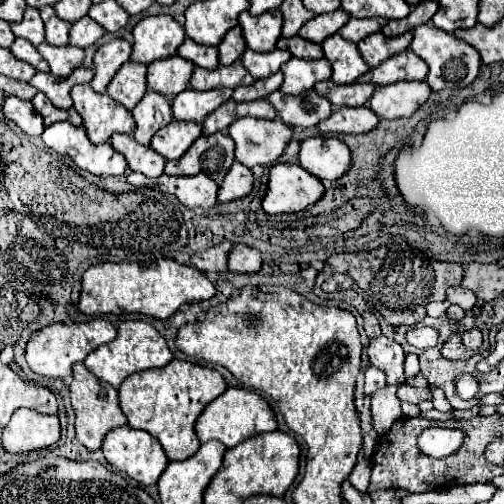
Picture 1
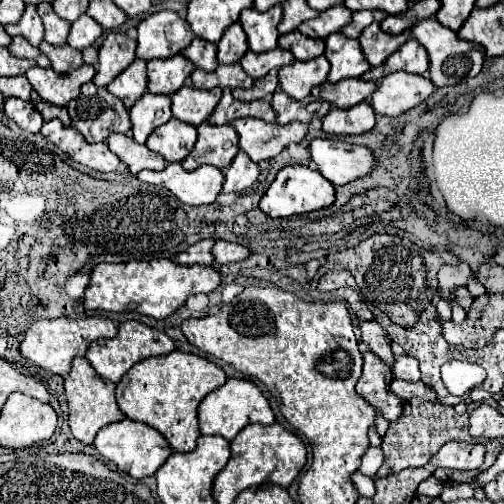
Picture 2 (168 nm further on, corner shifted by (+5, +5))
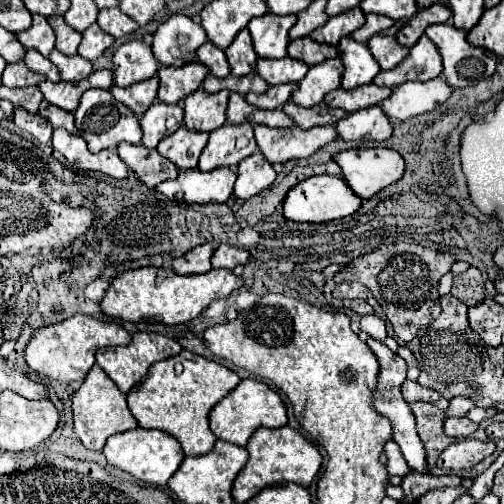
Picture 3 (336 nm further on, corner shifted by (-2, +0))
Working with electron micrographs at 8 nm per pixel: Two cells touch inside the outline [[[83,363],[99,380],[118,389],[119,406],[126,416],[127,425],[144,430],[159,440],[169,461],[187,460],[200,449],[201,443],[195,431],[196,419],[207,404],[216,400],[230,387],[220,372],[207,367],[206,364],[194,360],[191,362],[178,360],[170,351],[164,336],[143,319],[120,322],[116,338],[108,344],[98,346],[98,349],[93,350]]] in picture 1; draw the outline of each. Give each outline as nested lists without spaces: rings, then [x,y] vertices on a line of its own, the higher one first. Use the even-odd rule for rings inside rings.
[[[141,319],[120,322],[116,338],[108,344],[98,346],[98,349],[93,350],[83,363],[88,371],[92,372],[99,380],[119,389],[122,381],[128,376],[149,368],[161,368],[174,358],[164,336],[159,334],[150,323]]]
[[[176,357],[166,366],[137,372],[122,381],[119,406],[124,412],[127,425],[144,430],[160,441],[169,461],[187,460],[200,449],[195,431],[196,419],[207,404],[216,400],[230,387],[220,372],[196,361],[178,360]]]

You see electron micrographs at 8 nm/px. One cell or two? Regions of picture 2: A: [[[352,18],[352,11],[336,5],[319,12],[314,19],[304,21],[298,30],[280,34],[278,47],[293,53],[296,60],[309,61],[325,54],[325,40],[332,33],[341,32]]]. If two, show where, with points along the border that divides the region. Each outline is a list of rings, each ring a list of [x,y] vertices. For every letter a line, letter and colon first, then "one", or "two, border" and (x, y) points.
A: two, border (297, 30), (308, 36), (323, 39)

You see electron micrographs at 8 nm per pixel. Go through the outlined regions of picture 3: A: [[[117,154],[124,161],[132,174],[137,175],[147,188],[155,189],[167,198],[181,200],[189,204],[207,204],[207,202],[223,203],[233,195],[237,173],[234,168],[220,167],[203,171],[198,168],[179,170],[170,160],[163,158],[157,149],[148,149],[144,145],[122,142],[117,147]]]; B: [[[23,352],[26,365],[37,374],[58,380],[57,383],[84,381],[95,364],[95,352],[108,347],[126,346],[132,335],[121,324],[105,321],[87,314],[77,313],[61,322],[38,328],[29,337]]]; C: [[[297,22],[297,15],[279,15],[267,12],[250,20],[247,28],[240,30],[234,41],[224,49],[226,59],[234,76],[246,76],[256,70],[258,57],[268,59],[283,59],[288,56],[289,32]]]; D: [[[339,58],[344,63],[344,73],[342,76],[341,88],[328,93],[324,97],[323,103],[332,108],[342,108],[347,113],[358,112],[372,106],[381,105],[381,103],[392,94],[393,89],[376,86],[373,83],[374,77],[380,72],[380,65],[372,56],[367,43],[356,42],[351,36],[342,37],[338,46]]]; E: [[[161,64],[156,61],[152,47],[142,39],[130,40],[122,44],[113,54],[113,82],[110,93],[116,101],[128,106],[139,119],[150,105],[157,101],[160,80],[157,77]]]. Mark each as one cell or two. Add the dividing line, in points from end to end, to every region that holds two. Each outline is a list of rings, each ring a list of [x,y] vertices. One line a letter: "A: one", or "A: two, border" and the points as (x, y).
A: two, border (179, 170), (176, 177), (166, 179), (154, 188)
B: one
C: two, border (246, 29), (249, 31), (253, 49), (259, 56)
D: two, border (372, 83), (358, 85), (351, 89), (341, 87)
E: two, border (156, 76), (154, 75), (127, 86), (114, 85)

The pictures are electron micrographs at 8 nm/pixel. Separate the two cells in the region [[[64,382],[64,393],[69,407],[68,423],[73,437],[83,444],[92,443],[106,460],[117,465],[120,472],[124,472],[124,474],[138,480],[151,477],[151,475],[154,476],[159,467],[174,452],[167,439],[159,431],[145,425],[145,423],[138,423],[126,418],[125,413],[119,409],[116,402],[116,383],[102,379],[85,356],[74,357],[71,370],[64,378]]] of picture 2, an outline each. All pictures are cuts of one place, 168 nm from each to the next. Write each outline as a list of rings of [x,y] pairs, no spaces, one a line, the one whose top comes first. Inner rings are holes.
[[[85,356],[74,357],[64,382],[64,393],[69,407],[69,427],[73,437],[81,443],[93,444],[102,427],[126,419],[125,413],[119,409],[116,402],[116,383],[102,379]]]
[[[129,418],[122,419],[116,423],[110,423],[102,427],[94,439],[93,445],[97,447],[97,451],[114,463],[120,472],[128,474],[131,478],[143,480],[145,477],[155,475],[159,467],[168,459],[174,451],[172,451],[167,439],[145,423],[138,423]]]

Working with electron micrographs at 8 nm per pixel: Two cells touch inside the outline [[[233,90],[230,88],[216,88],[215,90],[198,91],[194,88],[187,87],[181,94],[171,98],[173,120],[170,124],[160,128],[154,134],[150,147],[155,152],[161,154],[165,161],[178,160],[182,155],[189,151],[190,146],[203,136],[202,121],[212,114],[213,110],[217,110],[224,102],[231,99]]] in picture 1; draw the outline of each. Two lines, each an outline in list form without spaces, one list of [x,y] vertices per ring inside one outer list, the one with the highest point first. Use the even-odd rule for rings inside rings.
[[[187,87],[181,94],[171,98],[173,119],[202,123],[213,110],[230,100],[232,94],[230,88],[198,91]]]
[[[173,119],[154,134],[150,147],[161,154],[165,161],[178,160],[200,136],[203,136],[201,123]]]

